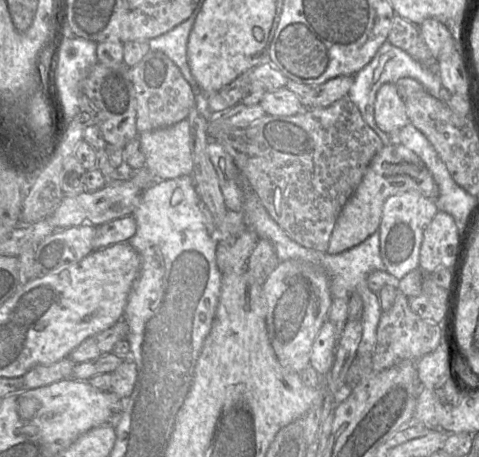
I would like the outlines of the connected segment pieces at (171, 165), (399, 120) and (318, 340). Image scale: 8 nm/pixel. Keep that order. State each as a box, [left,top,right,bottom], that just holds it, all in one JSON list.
[[139,119,192,180],[374,83,410,131],[310,320,337,376]]

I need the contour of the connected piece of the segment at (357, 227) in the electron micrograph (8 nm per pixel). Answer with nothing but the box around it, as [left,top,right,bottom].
[328,144,439,254]

